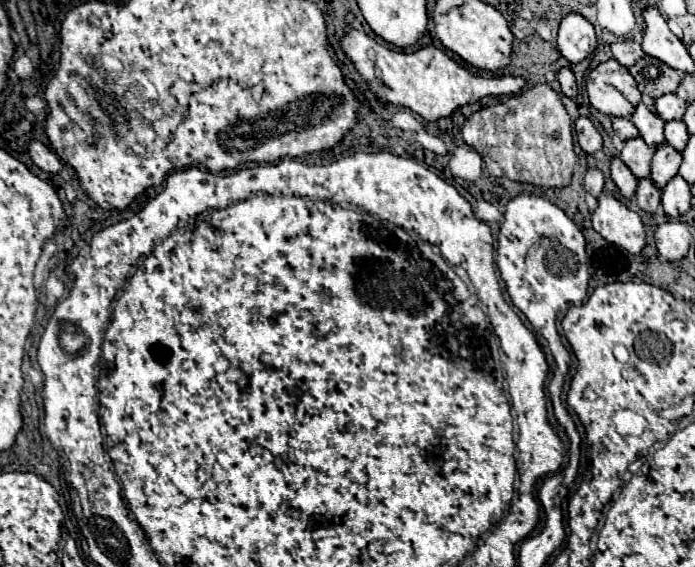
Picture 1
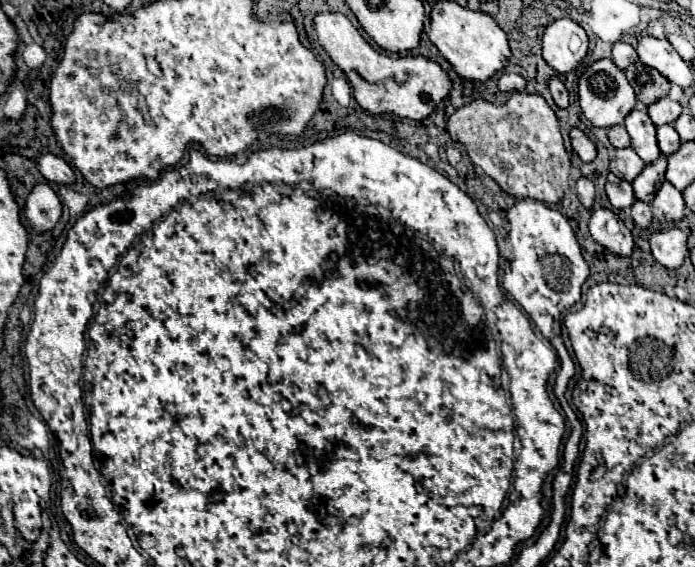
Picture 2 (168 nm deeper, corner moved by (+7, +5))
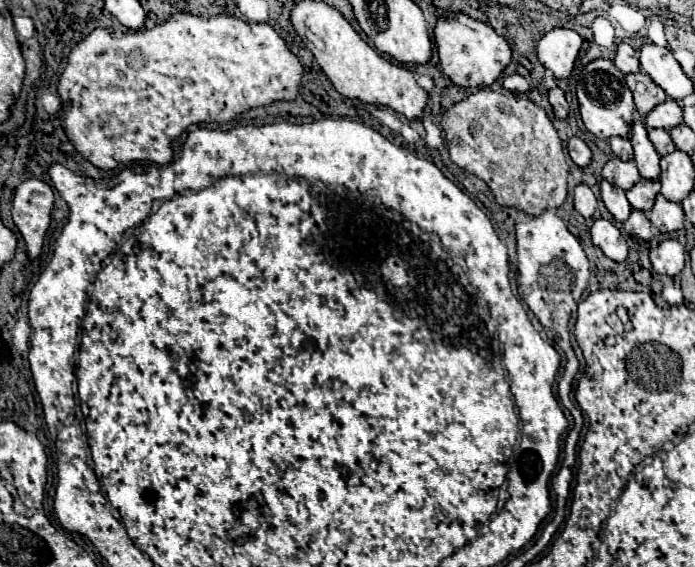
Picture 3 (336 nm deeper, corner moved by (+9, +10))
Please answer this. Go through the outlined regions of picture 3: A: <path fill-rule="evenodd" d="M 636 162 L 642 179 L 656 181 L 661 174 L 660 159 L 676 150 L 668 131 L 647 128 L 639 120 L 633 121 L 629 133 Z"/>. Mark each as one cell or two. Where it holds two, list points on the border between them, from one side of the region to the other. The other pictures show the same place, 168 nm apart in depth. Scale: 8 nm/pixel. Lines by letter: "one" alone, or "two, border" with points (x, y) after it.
A: two, border (647, 128), (647, 136), (653, 148), (660, 156)

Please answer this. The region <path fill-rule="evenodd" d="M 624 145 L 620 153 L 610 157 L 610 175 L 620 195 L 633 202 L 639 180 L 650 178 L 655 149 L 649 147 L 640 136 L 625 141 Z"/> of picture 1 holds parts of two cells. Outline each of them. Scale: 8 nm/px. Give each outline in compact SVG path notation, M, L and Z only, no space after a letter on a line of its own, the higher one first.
M640 136L625 141L624 145L623 150L616 154L622 163L629 167L634 178L638 180L650 178L655 149L649 147Z
M616 154L611 155L610 159L611 179L613 179L617 189L620 191L620 195L629 200L629 202L635 201L634 196L639 180L634 178L629 167L625 166L625 163L622 163Z

